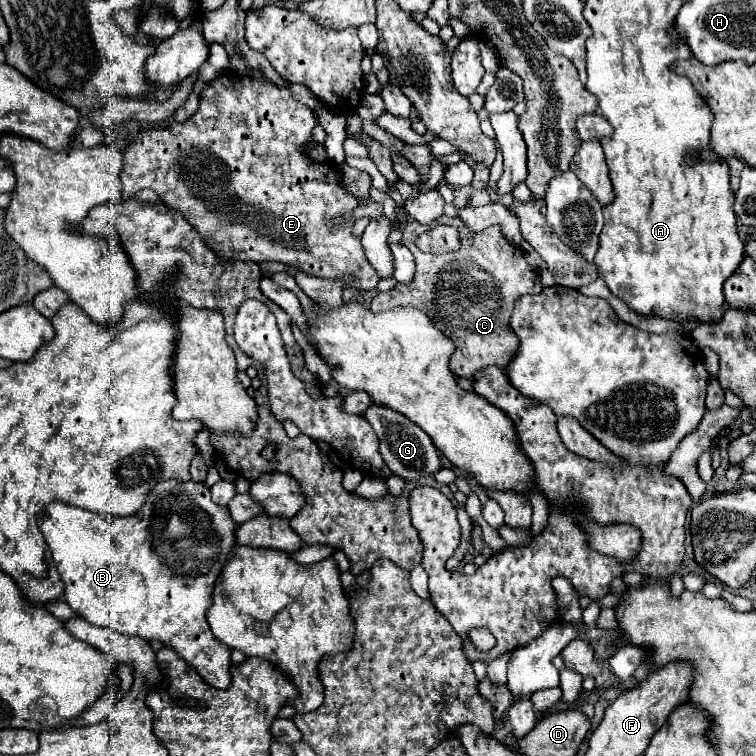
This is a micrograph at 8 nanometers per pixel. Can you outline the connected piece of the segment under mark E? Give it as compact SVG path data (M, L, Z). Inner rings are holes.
M223 74L223 76L217 76L215 80L211 80L205 90L199 94L199 108L195 112L193 118L189 118L187 122L179 124L179 122L173 122L169 126L163 126L163 128L151 128L147 130L145 134L137 136L137 140L125 150L125 166L123 166L123 172L121 172L121 182L123 182L123 198L129 200L137 194L137 190L143 190L143 188L149 188L149 190L155 190L161 200L173 208L173 210L179 210L195 228L197 232L201 234L201 238L209 244L209 248L219 256L219 258L229 258L229 260L253 260L253 262L285 262L285 264L293 264L297 266L299 270L303 270L305 274L309 276L319 276L319 278L329 278L329 280L341 280L345 288L355 288L359 294L365 294L369 290L373 290L379 282L379 276L377 272L373 272L373 266L369 264L369 260L365 258L365 252L363 252L363 246L361 246L361 240L353 236L353 224L343 224L343 226L337 226L333 228L333 218L341 216L343 212L351 212L355 210L359 204L357 204L357 198L349 196L341 184L339 184L339 176L337 176L337 166L329 160L329 162L323 162L323 164L317 164L313 162L311 158L307 158L301 150L303 144L311 142L311 132L313 128L317 126L317 118L315 114L299 104L297 100L293 100L289 88L277 88L275 84L269 84L269 80L265 78L251 78L251 76L241 76L241 74ZM349 278L355 278L353 284L349 284Z

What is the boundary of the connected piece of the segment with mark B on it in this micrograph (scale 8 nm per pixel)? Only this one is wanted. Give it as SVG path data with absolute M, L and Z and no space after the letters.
M175 478L159 482L149 492L145 504L131 516L97 514L57 500L37 514L37 524L45 534L59 574L63 574L61 580L65 584L65 602L73 608L75 614L97 626L113 628L121 634L159 640L173 648L187 664L191 664L209 686L229 686L231 650L213 636L205 620L205 612L211 606L213 584L227 560L233 556L233 548L237 544L237 522L233 522L225 506L219 506L211 500L205 482L183 482Z

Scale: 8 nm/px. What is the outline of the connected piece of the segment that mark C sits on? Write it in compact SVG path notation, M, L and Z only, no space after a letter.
M399 206L395 208L399 218L399 230L403 232L401 244L407 246L415 256L415 276L411 282L397 282L395 288L377 294L371 300L373 312L385 312L399 306L415 306L421 308L429 320L441 330L441 334L449 336L455 344L455 352L449 358L449 370L463 378L473 378L473 372L497 364L505 368L509 356L517 350L517 336L509 326L509 316L513 312L513 304L517 296L523 294L539 294L543 290L539 274L527 264L521 248L511 244L499 226L489 226L483 232L471 232L465 222L457 216L441 216L435 220L437 224L451 224L461 232L461 248L445 254L421 252L415 246L419 234L429 230L429 224L419 224L409 214L405 214Z

